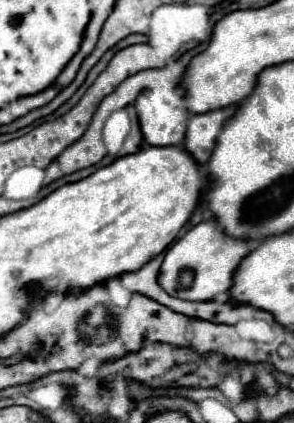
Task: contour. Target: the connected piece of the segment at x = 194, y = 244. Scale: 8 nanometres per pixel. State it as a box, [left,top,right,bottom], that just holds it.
[159,219,253,301]

